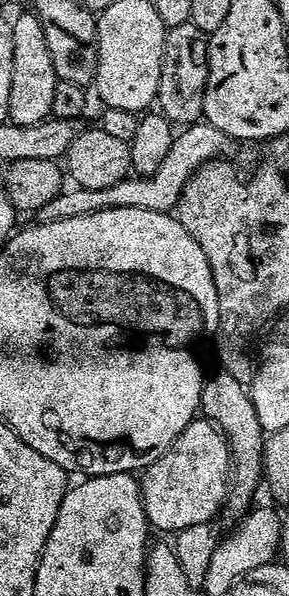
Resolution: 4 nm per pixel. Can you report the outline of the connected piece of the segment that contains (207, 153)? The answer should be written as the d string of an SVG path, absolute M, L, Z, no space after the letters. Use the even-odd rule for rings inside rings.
M205 123L185 126L175 136L172 147L168 147L168 159L164 159L164 163L160 165L160 171L156 171L150 177L128 175L120 183L112 183L112 187L104 189L67 188L52 199L48 199L48 203L44 203L44 207L36 214L37 220L72 219L72 215L88 215L92 211L100 211L108 207L144 207L148 211L170 213L177 206L190 176L201 165L207 165L208 162L226 155L230 145L232 146L232 138L224 135L224 131L216 127Z

